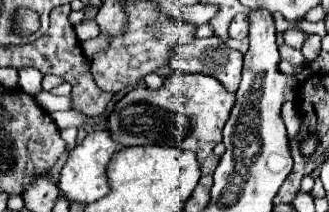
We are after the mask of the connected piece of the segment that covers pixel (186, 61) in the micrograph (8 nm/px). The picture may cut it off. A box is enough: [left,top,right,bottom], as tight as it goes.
[169,39,243,93]

